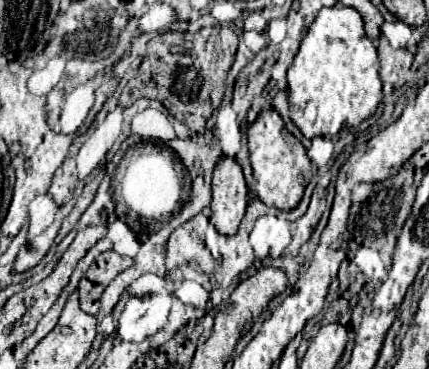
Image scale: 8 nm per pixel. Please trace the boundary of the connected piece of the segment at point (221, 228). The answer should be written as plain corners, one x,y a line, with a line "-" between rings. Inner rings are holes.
222,156
212,176
212,214
210,222
220,234
236,234
246,212
248,188
242,168
234,158

